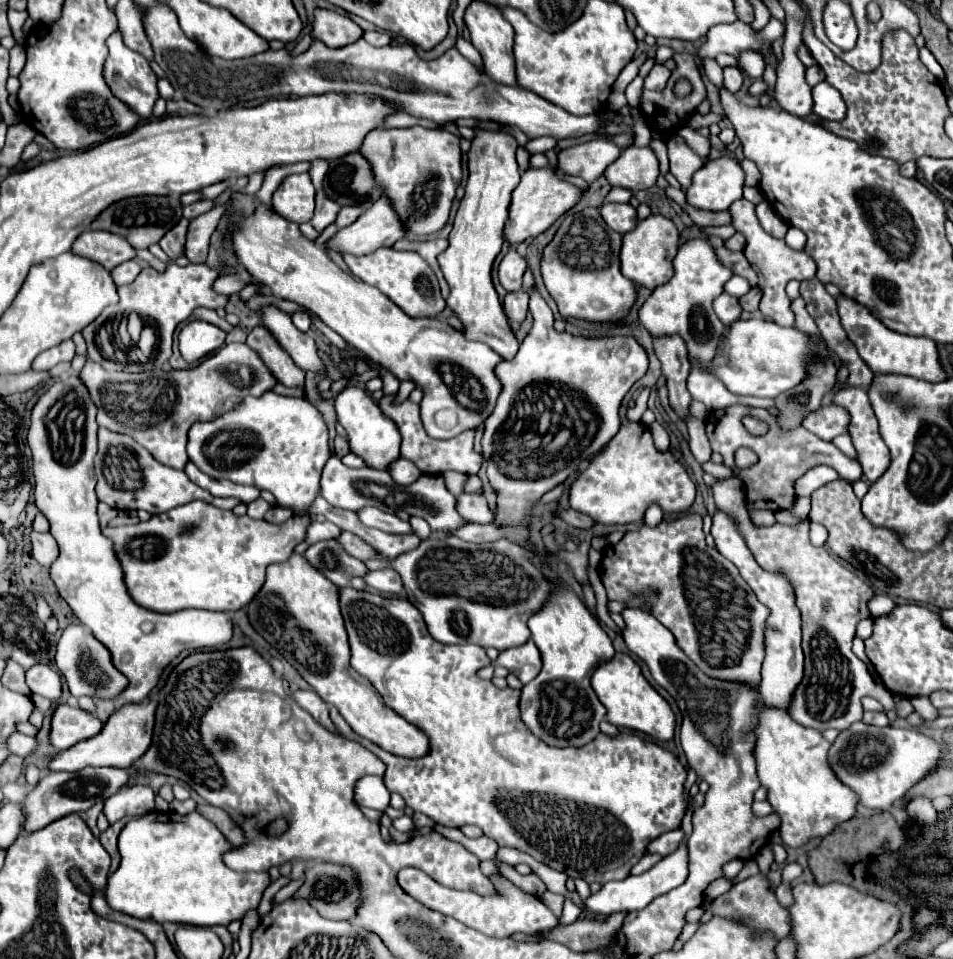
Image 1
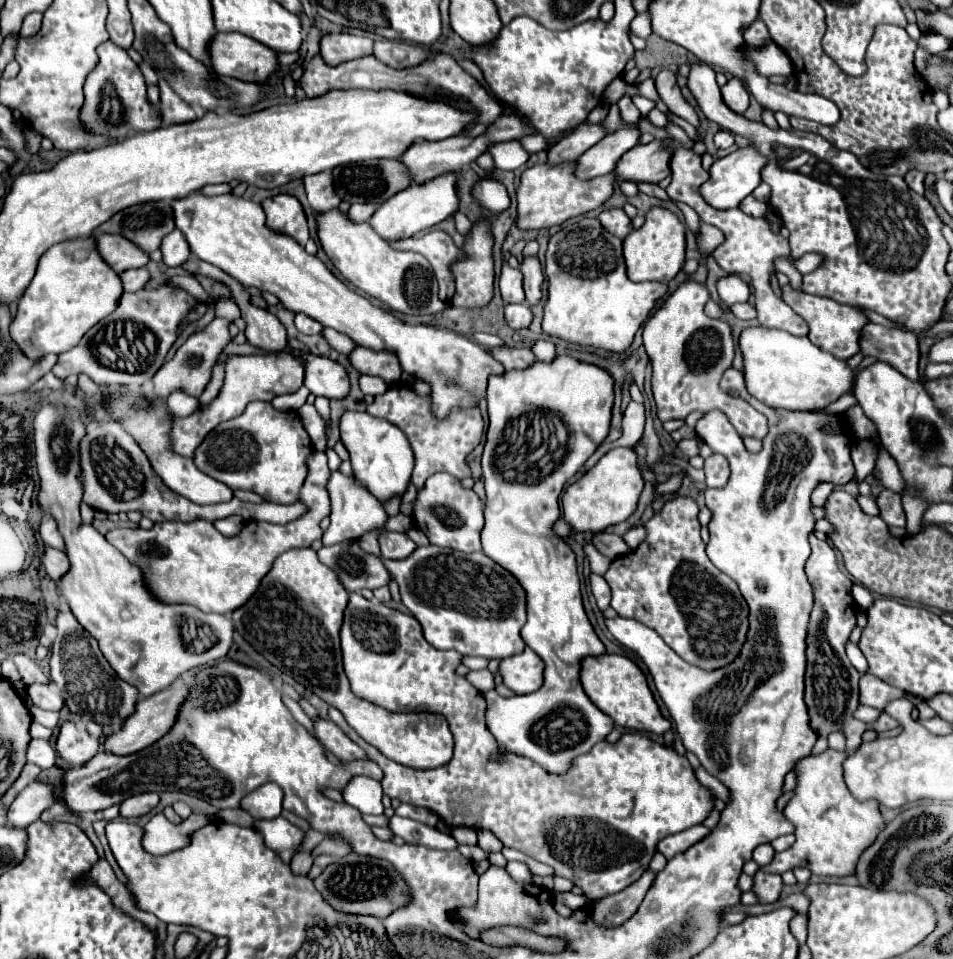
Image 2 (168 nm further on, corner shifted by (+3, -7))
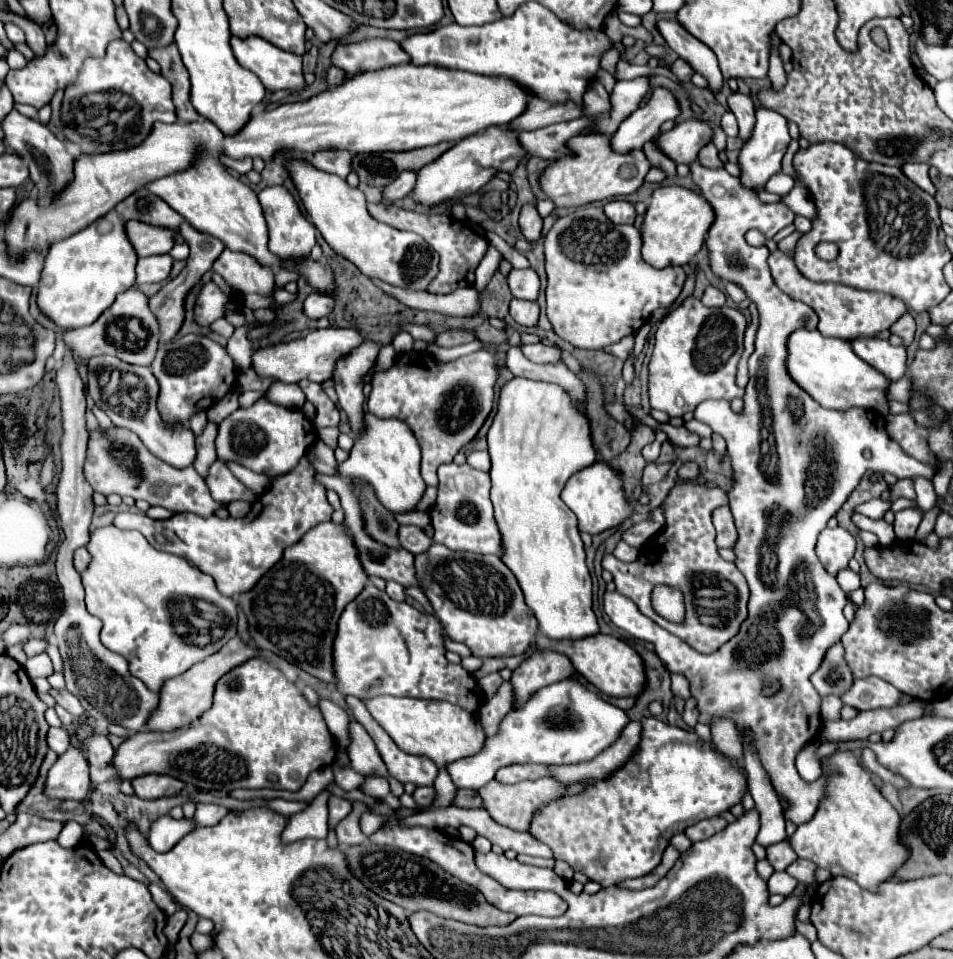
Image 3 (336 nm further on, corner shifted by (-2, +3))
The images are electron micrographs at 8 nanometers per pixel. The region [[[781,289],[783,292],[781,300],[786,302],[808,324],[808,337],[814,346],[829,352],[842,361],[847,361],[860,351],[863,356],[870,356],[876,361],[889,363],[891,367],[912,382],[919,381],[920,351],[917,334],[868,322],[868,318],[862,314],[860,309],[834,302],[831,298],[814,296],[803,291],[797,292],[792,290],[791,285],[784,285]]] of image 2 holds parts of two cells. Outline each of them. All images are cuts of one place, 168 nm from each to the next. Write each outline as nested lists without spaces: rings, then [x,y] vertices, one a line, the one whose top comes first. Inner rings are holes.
[[[784,285],[781,289],[783,292],[781,300],[786,302],[808,324],[808,337],[814,346],[842,361],[847,361],[860,351],[860,333],[868,324],[868,318],[862,314],[860,309],[834,302],[831,298],[814,296],[803,291],[797,292],[792,290],[791,285]]]
[[[868,322],[861,330],[860,352],[876,361],[889,363],[905,378],[919,381],[919,339],[911,331],[897,330]]]

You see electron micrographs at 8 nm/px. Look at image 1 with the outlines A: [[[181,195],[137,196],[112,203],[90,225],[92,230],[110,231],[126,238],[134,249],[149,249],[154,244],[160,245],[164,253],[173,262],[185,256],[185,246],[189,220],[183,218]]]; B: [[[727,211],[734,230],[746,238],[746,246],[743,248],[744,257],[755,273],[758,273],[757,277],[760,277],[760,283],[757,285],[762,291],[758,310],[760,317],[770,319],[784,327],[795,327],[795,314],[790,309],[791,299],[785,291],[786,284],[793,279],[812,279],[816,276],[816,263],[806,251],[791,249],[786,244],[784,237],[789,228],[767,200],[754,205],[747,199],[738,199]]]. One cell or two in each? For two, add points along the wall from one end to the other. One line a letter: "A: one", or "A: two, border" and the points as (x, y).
A: two, border (182, 219), (178, 220), (159, 239), (159, 242)
B: two, border (755, 205), (754, 210), (759, 224), (773, 236), (783, 238)

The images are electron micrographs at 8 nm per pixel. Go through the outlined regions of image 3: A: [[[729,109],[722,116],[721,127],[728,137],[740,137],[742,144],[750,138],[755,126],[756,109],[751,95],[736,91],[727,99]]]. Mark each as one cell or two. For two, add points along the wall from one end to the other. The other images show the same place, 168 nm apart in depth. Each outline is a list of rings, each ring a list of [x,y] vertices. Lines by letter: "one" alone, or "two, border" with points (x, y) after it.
A: two, border (730, 109), (736, 120), (739, 135)

